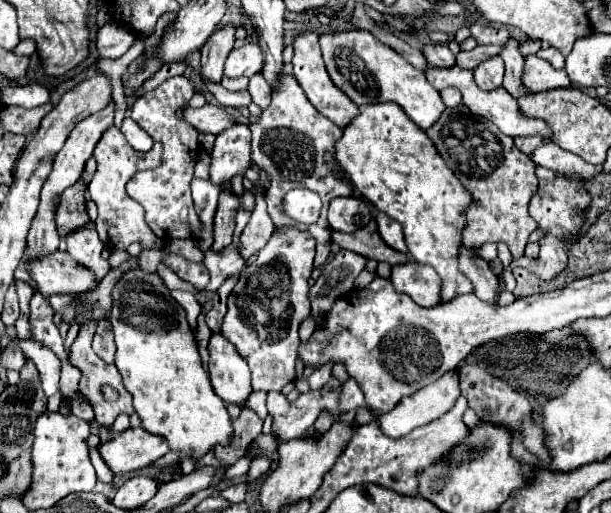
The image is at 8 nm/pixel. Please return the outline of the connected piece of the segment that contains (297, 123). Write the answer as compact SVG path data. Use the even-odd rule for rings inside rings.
M282 76L280 82L282 82L280 90L272 94L270 106L260 114L256 122L250 124L252 160L256 162L256 166L260 166L270 174L272 188L266 192L266 202L268 202L268 214L272 216L274 226L294 226L298 230L308 230L318 242L314 266L322 266L330 254L330 242L332 242L330 240L332 230L326 220L328 202L336 196L354 194L354 186L348 174L344 174L338 164L334 164L334 170L332 170L332 164L326 162L326 154L334 154L334 144L342 136L342 130L332 122L328 122L328 118L324 118L322 114L316 114L316 108L306 100L306 94L300 90L300 84L296 82L294 76ZM280 186L284 186L284 192ZM292 186L308 188L322 198L322 212L318 222L300 224L282 212L282 196Z

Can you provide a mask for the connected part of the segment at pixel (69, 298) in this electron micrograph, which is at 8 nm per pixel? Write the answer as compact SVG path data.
M122 262L116 268L110 268L110 272L102 278L98 288L90 290L88 294L54 294L50 298L50 304L58 314L62 314L62 320L78 320L80 324L88 320L102 320L102 316L112 306L112 288L116 282L124 276L124 272L130 270L130 262Z

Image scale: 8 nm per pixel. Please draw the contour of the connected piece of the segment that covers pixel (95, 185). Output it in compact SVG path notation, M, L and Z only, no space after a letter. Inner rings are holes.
M116 126L106 130L106 134L96 144L94 158L98 162L98 168L96 168L96 174L88 186L88 192L90 192L92 200L96 202L98 210L94 222L99 238L110 250L126 250L132 242L140 242L142 248L146 248L146 250L160 250L162 248L162 240L156 238L156 234L152 234L148 224L144 222L144 210L140 208L140 204L136 204L126 194L126 182L140 170L156 168L160 164L160 154L162 154L160 142L148 154L134 150Z

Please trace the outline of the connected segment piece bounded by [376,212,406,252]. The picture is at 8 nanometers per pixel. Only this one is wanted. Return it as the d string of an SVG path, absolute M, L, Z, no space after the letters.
M378 212L376 214L376 224L378 224L378 232L384 238L384 242L388 246L392 246L394 250L406 252L406 244L404 244L404 234L402 234L402 226L398 222L394 222L392 218L388 218L386 214Z

